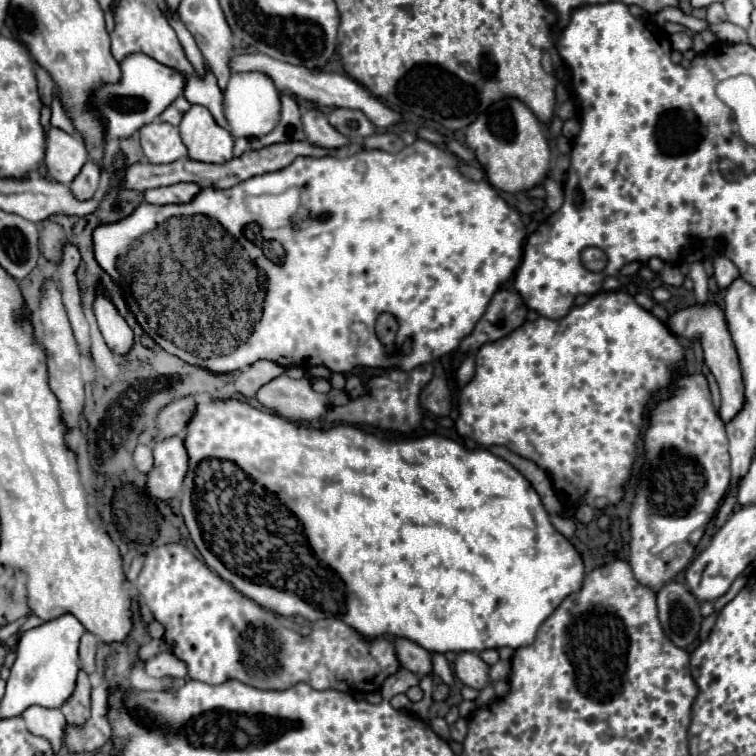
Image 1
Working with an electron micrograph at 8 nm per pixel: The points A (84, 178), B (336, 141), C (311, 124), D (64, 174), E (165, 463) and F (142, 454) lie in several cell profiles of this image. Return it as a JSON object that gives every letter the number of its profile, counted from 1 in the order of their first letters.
{"A":1,"B":2,"C":2,"D":3,"E":4,"F":5}

